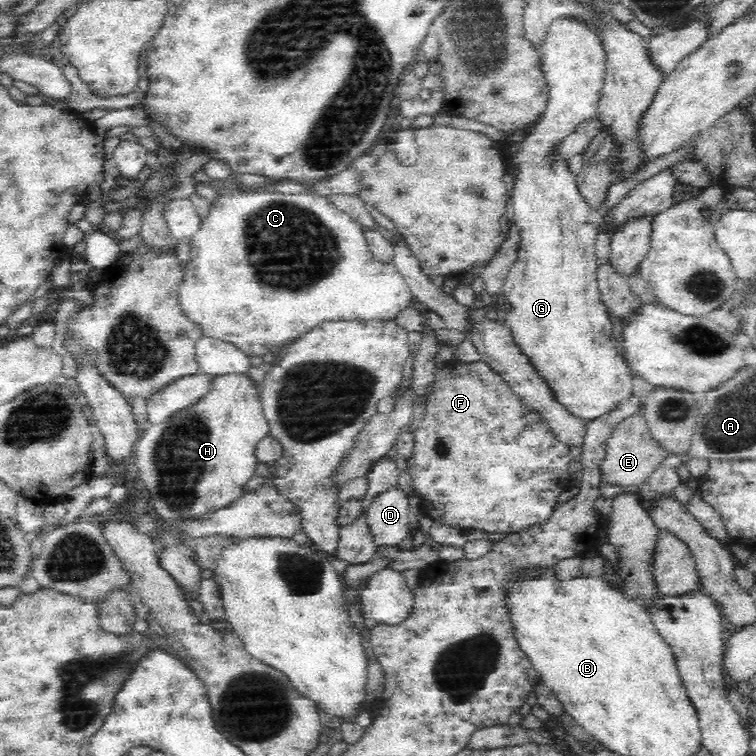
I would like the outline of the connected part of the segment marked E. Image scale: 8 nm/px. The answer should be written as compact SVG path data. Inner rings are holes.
M639 403L636 410L614 428L606 448L607 452L601 466L605 476L604 481L619 486L639 487L650 476L652 470L656 470L669 455L668 451L652 436L643 403Z

